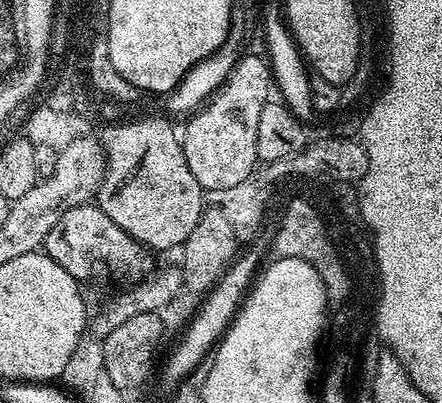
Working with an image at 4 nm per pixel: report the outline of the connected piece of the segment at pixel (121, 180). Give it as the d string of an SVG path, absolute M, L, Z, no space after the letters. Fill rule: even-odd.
M153 115L141 118L145 122L145 129L137 129L137 122L133 119L123 123L117 133L109 133L109 162L105 164L105 174L97 188L95 203L107 215L107 219L111 219L111 223L123 227L123 231L127 231L127 235L135 238L146 250L176 250L200 221L203 190L195 175L191 175L191 167L187 167L178 130L176 133L167 122Z

